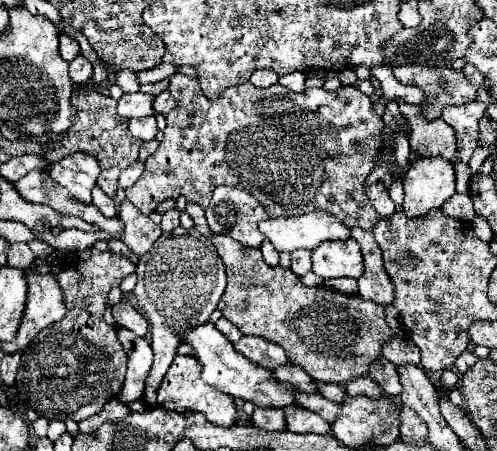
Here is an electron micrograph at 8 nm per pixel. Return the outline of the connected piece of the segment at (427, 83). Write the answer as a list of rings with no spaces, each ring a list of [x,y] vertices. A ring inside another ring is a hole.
[[[403,64],[393,68],[393,74],[401,84],[419,86],[425,92],[427,100],[421,106],[429,120],[439,118],[443,106],[473,102],[477,94],[477,86],[473,86],[461,70]]]

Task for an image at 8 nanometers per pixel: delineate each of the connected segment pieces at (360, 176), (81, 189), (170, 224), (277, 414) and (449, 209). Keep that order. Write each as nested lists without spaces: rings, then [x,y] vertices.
[[[173,74],[167,90],[175,98],[177,108],[167,114],[167,128],[163,130],[165,136],[159,148],[147,158],[141,178],[125,190],[127,200],[131,200],[143,214],[151,214],[159,202],[167,198],[177,200],[179,196],[189,204],[207,210],[213,188],[229,184],[253,194],[267,210],[269,218],[325,210],[349,228],[358,226],[371,231],[377,224],[379,216],[363,192],[363,182],[375,168],[383,142],[379,138],[383,120],[373,112],[369,96],[359,92],[355,86],[341,86],[337,92],[307,88],[305,92],[295,94],[281,84],[257,88],[251,82],[245,82],[227,88],[217,100],[209,100],[195,78]]]
[[[75,152],[47,168],[53,182],[67,188],[79,202],[91,202],[91,190],[99,176],[99,162],[91,154]]]
[[[175,208],[169,210],[169,212],[165,212],[165,214],[163,214],[163,220],[161,220],[161,224],[159,224],[161,230],[163,230],[163,232],[171,232],[173,228],[177,228],[177,226],[179,226],[179,216],[181,216],[181,214],[179,214]]]
[[[255,406],[253,424],[263,430],[285,430],[283,410],[265,410],[265,406]]]
[[[453,194],[443,206],[441,206],[441,212],[447,214],[447,216],[453,216],[457,220],[471,220],[475,216],[475,210],[473,210],[473,202],[469,198],[469,194]]]

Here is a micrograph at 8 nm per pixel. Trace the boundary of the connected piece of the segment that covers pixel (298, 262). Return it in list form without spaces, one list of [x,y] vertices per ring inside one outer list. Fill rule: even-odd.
[[[293,250],[291,252],[291,270],[297,276],[303,276],[311,270],[311,252],[309,250]]]

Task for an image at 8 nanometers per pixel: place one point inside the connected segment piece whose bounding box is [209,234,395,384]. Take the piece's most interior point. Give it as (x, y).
(334, 337)

